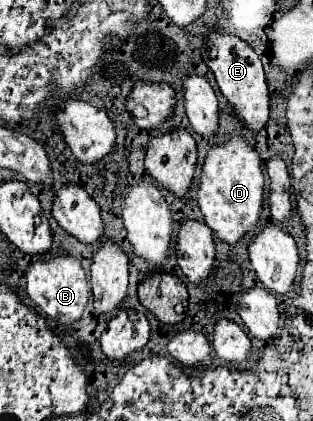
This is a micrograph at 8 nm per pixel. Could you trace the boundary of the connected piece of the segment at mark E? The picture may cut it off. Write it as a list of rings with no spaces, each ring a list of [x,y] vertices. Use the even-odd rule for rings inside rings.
[[[220,31],[208,35],[208,45],[216,49],[216,55],[206,57],[206,63],[212,69],[212,73],[216,77],[216,83],[220,87],[222,95],[232,105],[236,117],[240,119],[240,123],[246,129],[250,129],[254,133],[264,131],[266,125],[268,125],[268,119],[270,119],[270,93],[268,93],[268,83],[266,83],[266,77],[264,77],[260,57],[242,39],[238,39],[234,35],[220,33]]]

